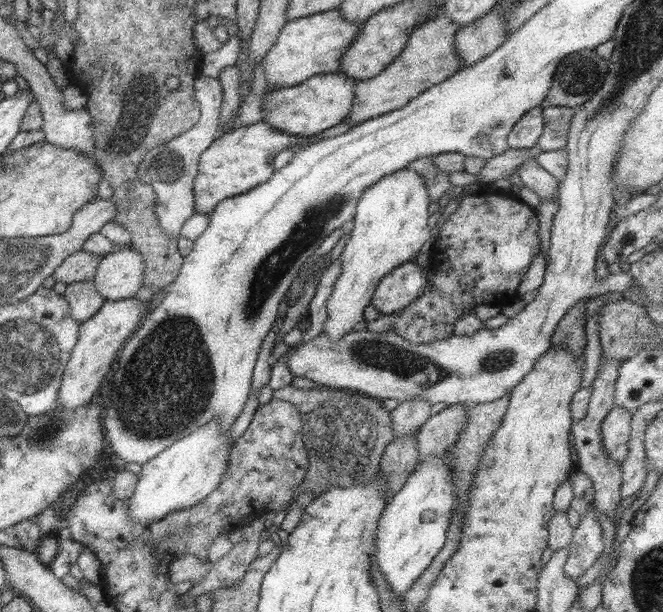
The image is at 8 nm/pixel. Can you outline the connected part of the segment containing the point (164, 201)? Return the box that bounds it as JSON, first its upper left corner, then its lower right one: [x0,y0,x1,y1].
[137,76,223,238]

